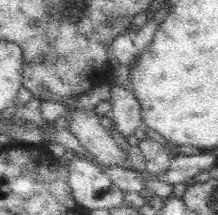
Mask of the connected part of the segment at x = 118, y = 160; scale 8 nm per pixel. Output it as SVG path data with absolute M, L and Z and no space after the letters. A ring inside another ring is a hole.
M91 108L73 110L71 113L71 133L87 149L99 164L107 166L127 166L125 153L115 143L109 130L101 124L99 116Z

